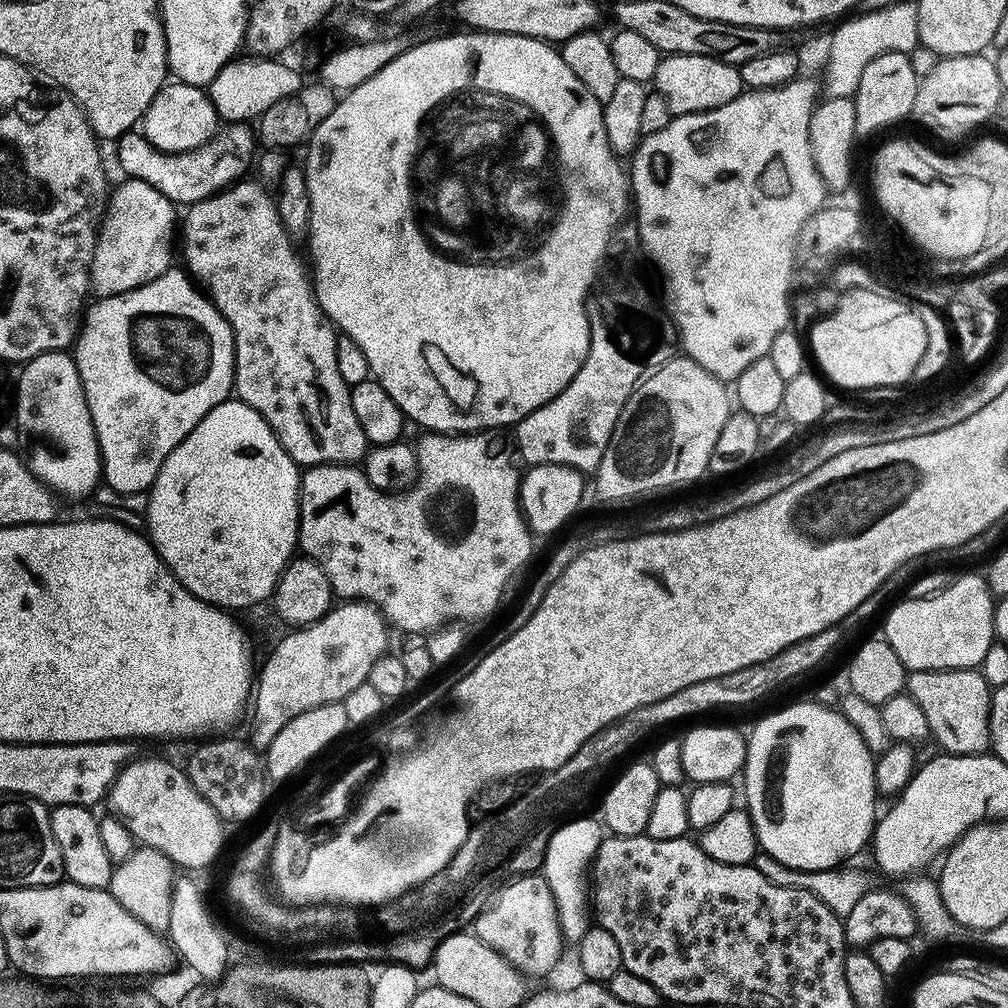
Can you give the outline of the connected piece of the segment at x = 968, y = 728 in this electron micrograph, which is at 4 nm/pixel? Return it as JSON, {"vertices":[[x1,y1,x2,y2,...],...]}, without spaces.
{"vertices":[[970,668,909,671,906,692,918,702,919,709,929,723,931,739,941,744,943,751,958,756,979,756,989,751,990,706,993,689,988,688,979,671]]}

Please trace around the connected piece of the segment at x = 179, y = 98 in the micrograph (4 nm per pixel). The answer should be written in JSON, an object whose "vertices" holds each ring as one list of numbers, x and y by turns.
{"vertices":[[168,82,146,110,142,121,142,135,163,152,193,152,216,140,216,124,218,125,216,108,204,88]]}

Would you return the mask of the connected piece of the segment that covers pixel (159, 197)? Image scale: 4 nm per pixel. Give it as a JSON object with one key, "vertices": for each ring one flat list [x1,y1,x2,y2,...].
{"vertices":[[125,179,124,183,115,185,114,191,108,198,108,211,104,214,104,223,100,225,100,235,96,237,96,253,92,259,92,286,101,297,117,296,123,292,134,290,138,286,142,286,146,282,150,282,154,278,158,278,164,272,169,271,173,267,172,264,172,239,178,236,178,208,172,201,165,198,158,190,154,190,154,186,146,186,146,182,141,180]]}

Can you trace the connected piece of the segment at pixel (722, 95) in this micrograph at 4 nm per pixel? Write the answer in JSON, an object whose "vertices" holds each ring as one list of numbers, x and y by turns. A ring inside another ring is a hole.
{"vertices":[[699,54,664,56,656,71,654,88,666,98,673,117,694,116,722,108,742,91,739,68,718,62,718,58,701,58]]}

